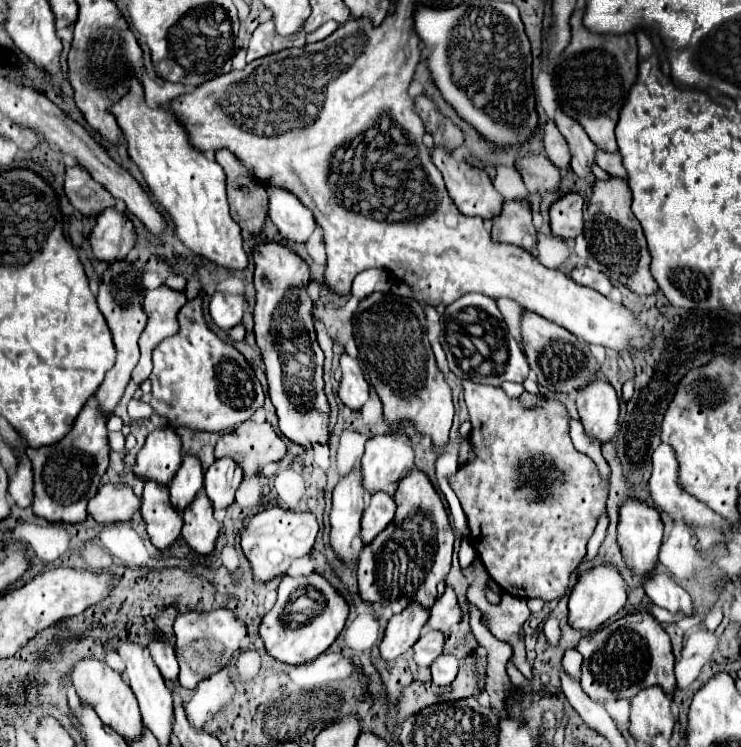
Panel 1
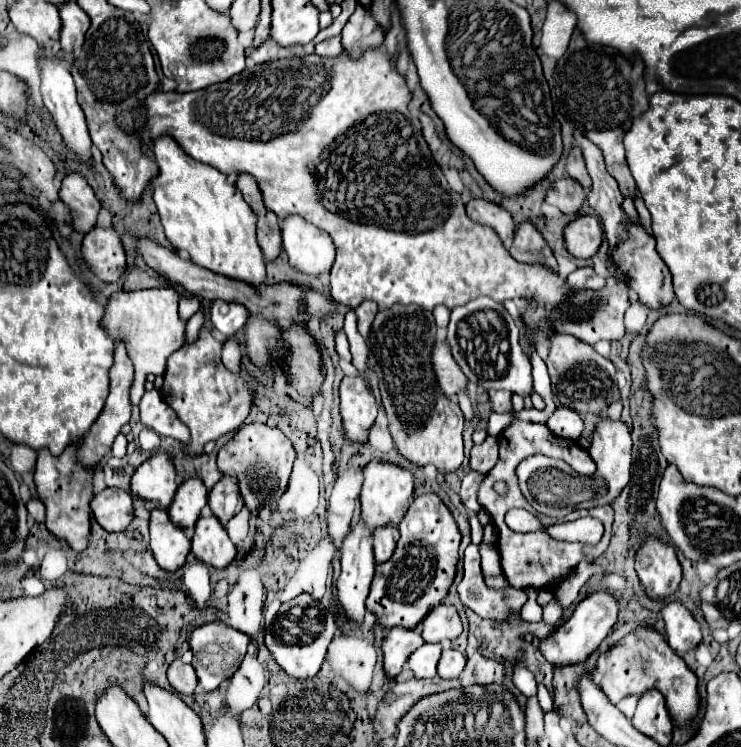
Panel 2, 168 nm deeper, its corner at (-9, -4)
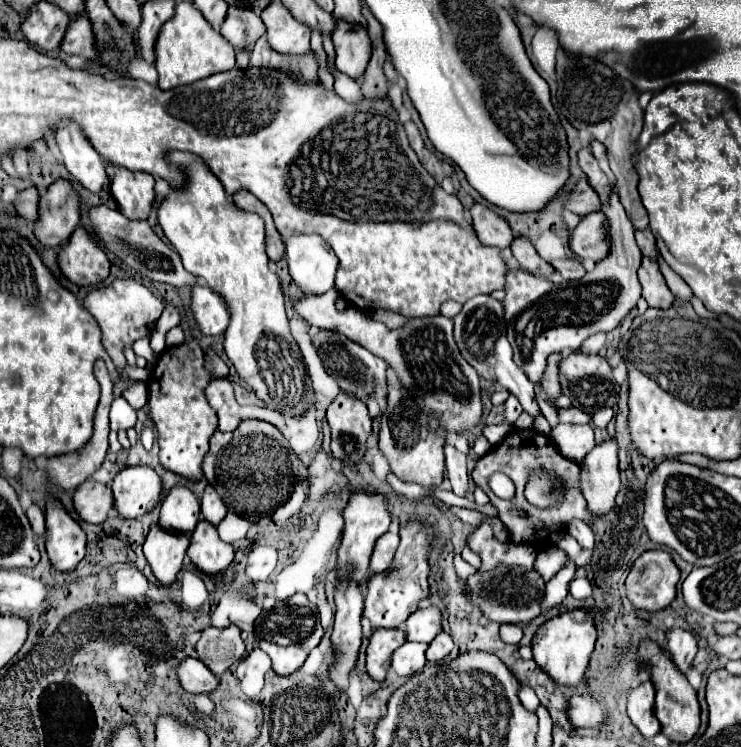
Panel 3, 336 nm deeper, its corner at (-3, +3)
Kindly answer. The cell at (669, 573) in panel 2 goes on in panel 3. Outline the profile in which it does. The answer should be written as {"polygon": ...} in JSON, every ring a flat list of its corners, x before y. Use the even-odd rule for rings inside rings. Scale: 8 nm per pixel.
{"polygon":[[647,550,635,560,627,576,627,596,635,608,657,612,667,608,675,598,677,580,679,568,671,554,663,550]]}

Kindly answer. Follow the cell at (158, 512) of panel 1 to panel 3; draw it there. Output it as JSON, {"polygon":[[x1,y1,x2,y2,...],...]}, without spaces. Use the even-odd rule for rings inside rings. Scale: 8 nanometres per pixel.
{"polygon":[[151,524,147,540,143,544,143,552,151,564,155,578,161,584,175,582,175,576,183,566,187,546,189,546,187,534,167,532,159,524]]}

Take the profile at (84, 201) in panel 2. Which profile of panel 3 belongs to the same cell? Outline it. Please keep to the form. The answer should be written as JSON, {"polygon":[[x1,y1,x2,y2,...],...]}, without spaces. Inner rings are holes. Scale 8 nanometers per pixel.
{"polygon":[[69,180,53,182,39,202,39,222,35,228,37,238,45,246,67,244,69,236,81,220,79,194]]}

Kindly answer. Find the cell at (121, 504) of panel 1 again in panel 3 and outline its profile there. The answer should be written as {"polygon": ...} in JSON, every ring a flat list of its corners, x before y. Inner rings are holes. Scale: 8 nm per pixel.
{"polygon":[[91,480,83,482,77,488,73,496,73,504,79,516,91,524,103,524,109,512,115,508,111,488,101,482,91,482]]}

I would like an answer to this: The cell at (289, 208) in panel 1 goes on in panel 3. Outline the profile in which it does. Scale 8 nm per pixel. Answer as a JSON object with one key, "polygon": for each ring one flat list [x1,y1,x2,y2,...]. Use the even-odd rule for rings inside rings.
{"polygon":[[293,234,285,240,289,274,303,292,323,294,333,286,337,256,319,234]]}

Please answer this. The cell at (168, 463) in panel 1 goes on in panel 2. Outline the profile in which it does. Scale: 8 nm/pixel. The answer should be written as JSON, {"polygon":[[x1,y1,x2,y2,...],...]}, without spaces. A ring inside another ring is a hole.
{"polygon":[[165,453,151,455,145,463,137,467,131,477,131,495,139,497,149,509,169,509,173,503,177,483,175,483,175,467]]}

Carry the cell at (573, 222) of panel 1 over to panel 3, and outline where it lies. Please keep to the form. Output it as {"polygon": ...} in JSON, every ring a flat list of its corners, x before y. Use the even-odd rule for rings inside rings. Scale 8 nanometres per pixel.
{"polygon":[[603,212,583,216,581,222,569,230,569,248,579,258,589,258,593,262,607,254,607,220]]}

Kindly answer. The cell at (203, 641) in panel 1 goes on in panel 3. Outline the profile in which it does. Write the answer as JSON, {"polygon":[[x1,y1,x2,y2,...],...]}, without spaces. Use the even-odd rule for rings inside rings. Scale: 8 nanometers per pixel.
{"polygon":[[215,626,203,628,201,638,195,644,197,658,215,676,221,676,245,652,245,644,243,644,239,634,241,634,241,630,237,626,229,626,229,628,223,628,223,630,215,628]]}

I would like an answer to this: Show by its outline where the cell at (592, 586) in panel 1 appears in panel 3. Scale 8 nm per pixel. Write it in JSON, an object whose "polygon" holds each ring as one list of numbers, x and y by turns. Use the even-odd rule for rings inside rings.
{"polygon":[[577,608,577,610,569,610,563,612,551,620,547,620,545,624,539,626,537,634,533,636,533,660,557,682,557,684,567,684,567,686,575,686,581,682,587,664,589,664,589,656,593,652,597,640,597,628,595,628,595,616,591,610,585,608]]}

